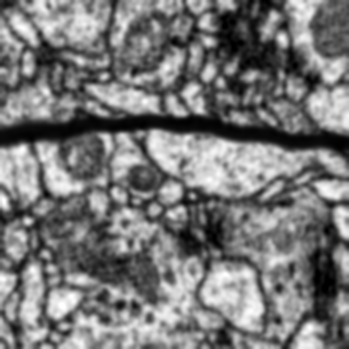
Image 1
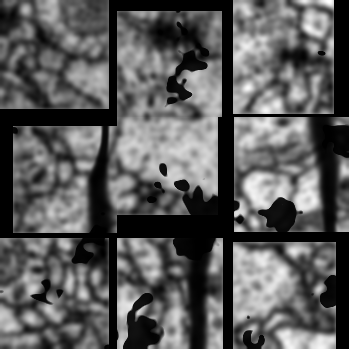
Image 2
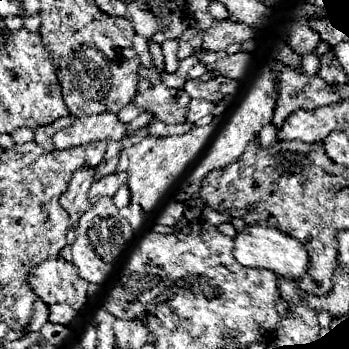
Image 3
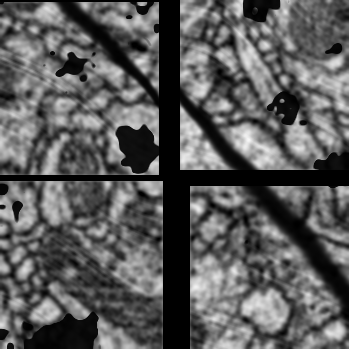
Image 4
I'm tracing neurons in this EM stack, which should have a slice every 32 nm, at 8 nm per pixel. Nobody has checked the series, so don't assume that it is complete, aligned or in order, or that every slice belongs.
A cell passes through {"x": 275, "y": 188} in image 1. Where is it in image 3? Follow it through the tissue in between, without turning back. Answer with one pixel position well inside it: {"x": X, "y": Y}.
{"x": 268, "y": 134}

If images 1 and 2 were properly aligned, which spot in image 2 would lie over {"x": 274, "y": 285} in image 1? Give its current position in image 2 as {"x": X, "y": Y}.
{"x": 242, "y": 61}

